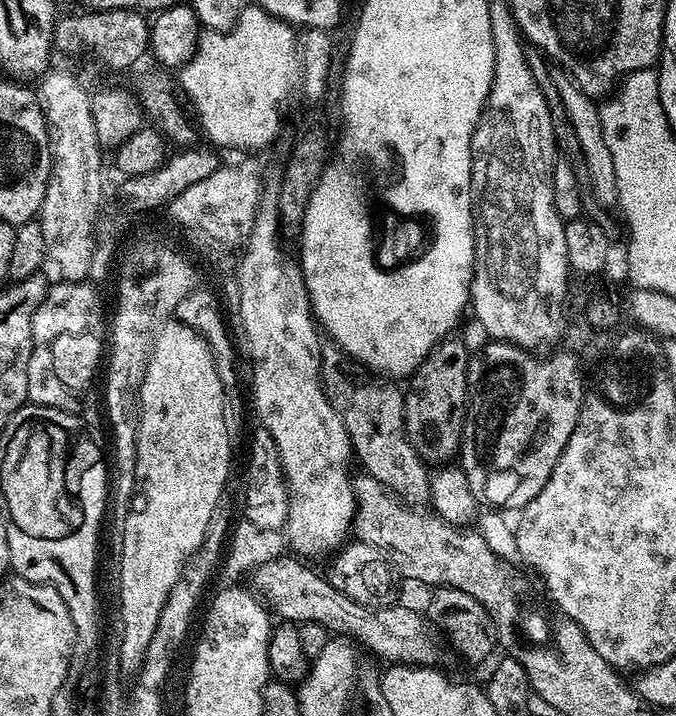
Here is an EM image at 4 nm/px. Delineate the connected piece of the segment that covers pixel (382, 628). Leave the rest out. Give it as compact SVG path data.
M281 554L250 572L261 601L277 617L280 615L281 621L297 626L306 622L318 622L329 634L353 638L361 645L364 643L374 655L392 660L388 662L395 662L400 666L444 666L440 664L447 662L450 644L445 633L419 611L403 606L368 607L356 604L346 594L339 592L321 573L319 576L302 565L305 563L299 559L287 555Z

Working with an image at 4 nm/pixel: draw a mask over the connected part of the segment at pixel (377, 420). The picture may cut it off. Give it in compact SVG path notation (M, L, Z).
M328 346L323 349L320 366L320 381L324 383L326 398L342 418L346 434L352 443L355 459L367 475L374 477L393 496L399 496L409 506L419 505L429 499L430 472L414 446L408 441L404 425L405 393L395 388L395 383L384 378L355 380L342 369L350 364L349 357L339 348Z

